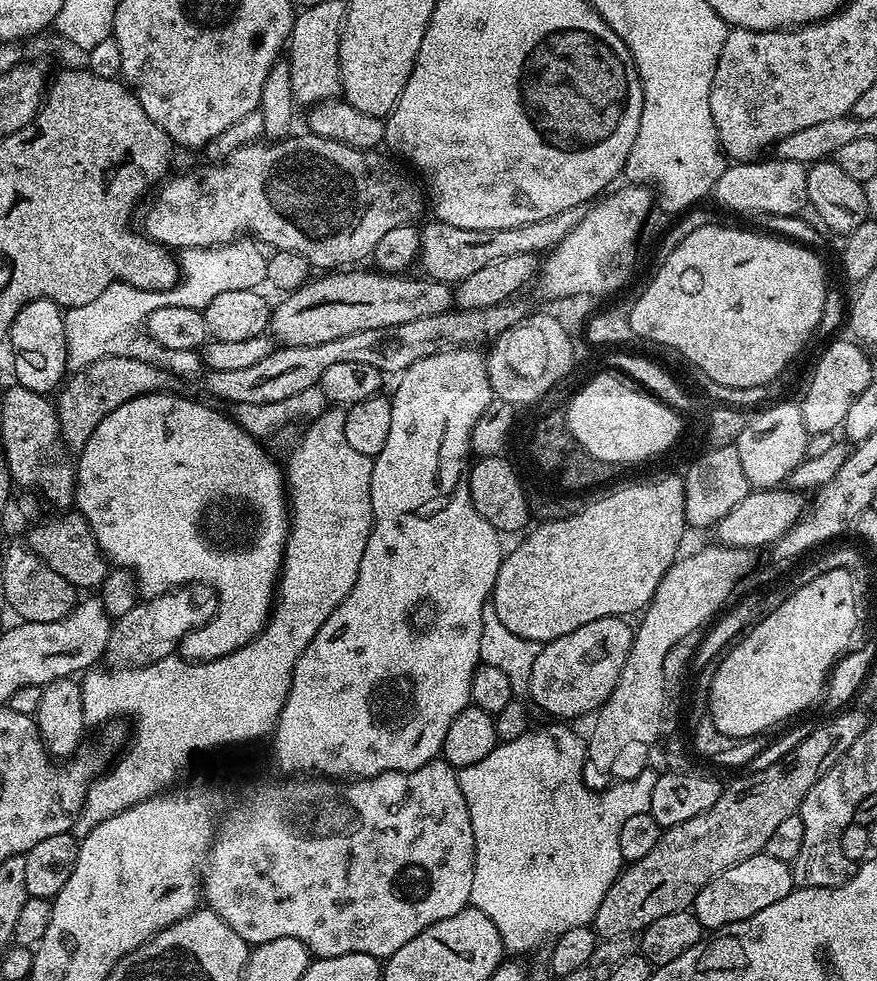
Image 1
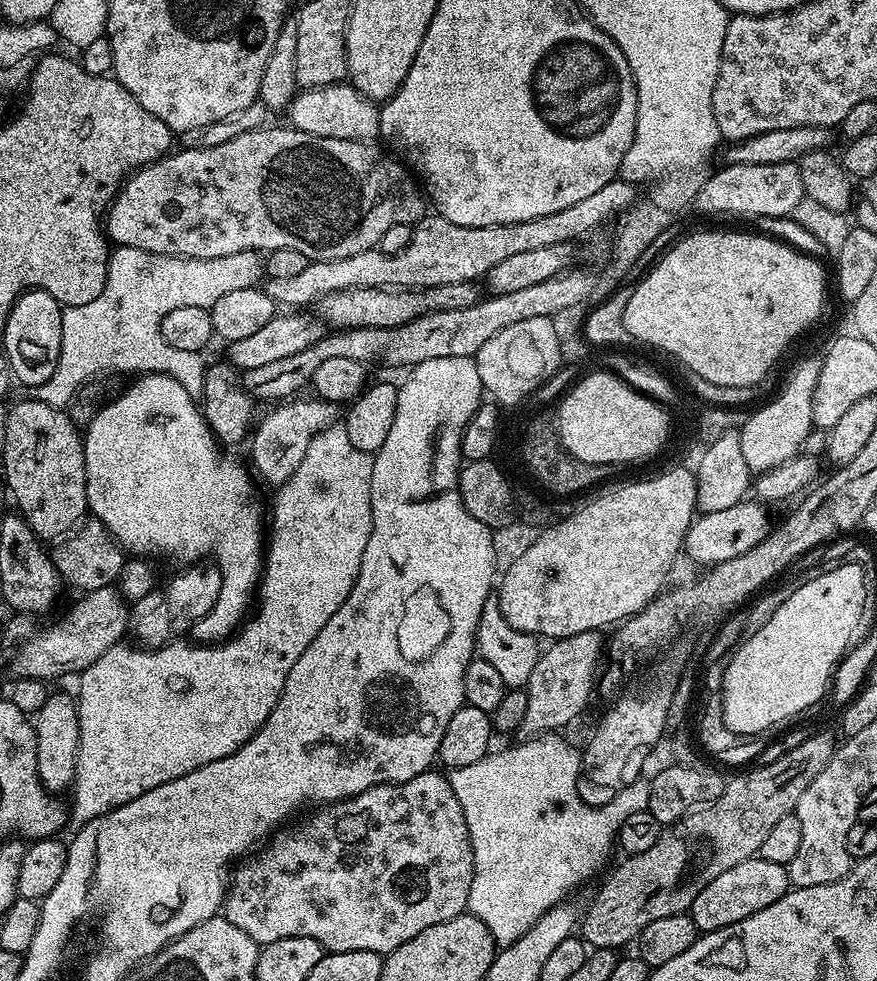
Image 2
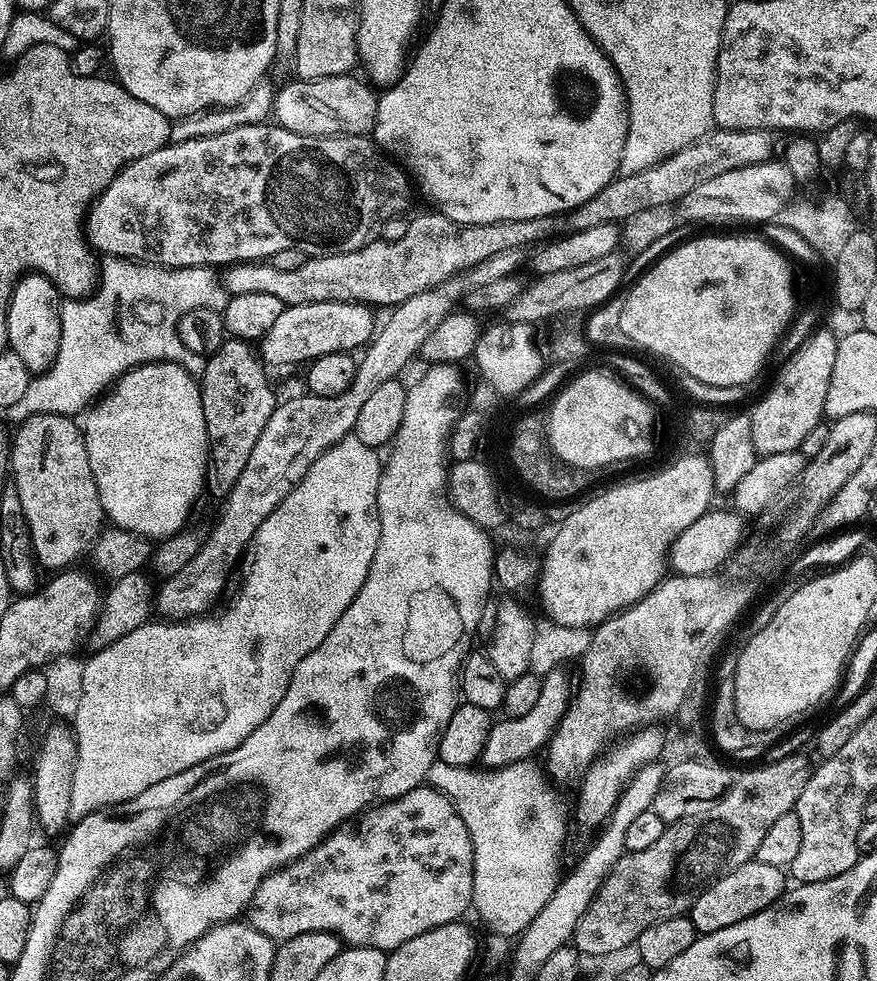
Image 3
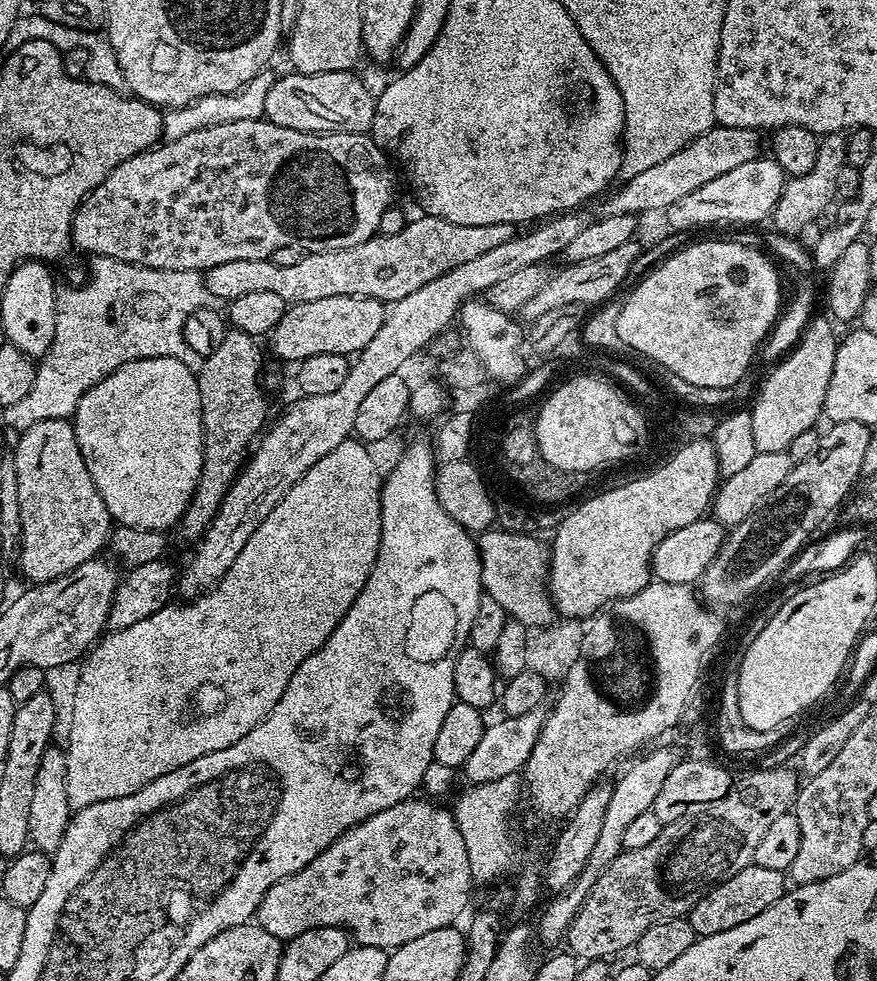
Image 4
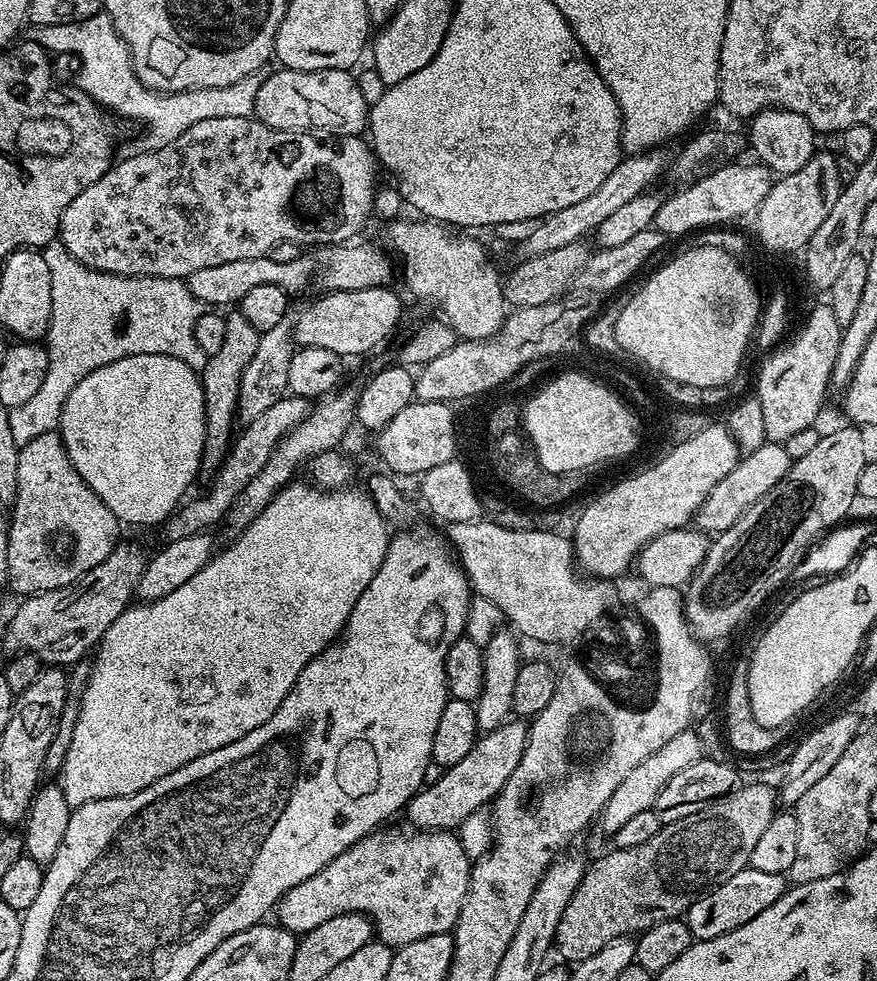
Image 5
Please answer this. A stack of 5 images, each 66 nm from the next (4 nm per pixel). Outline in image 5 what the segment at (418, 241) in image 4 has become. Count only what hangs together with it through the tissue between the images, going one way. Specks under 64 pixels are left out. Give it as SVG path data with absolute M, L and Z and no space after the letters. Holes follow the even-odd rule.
M360 243L324 246L317 251L320 252L317 256L302 254L294 258L294 262L274 262L268 256L242 258L239 262L222 262L222 266L206 266L203 270L198 270L193 276L187 277L186 283L196 300L206 306L239 305L240 300L246 298L248 291L256 289L257 286L282 286L282 290L296 294L306 291L311 284L318 283L324 292L366 290L391 285L393 257L383 247L380 249L372 244Z

